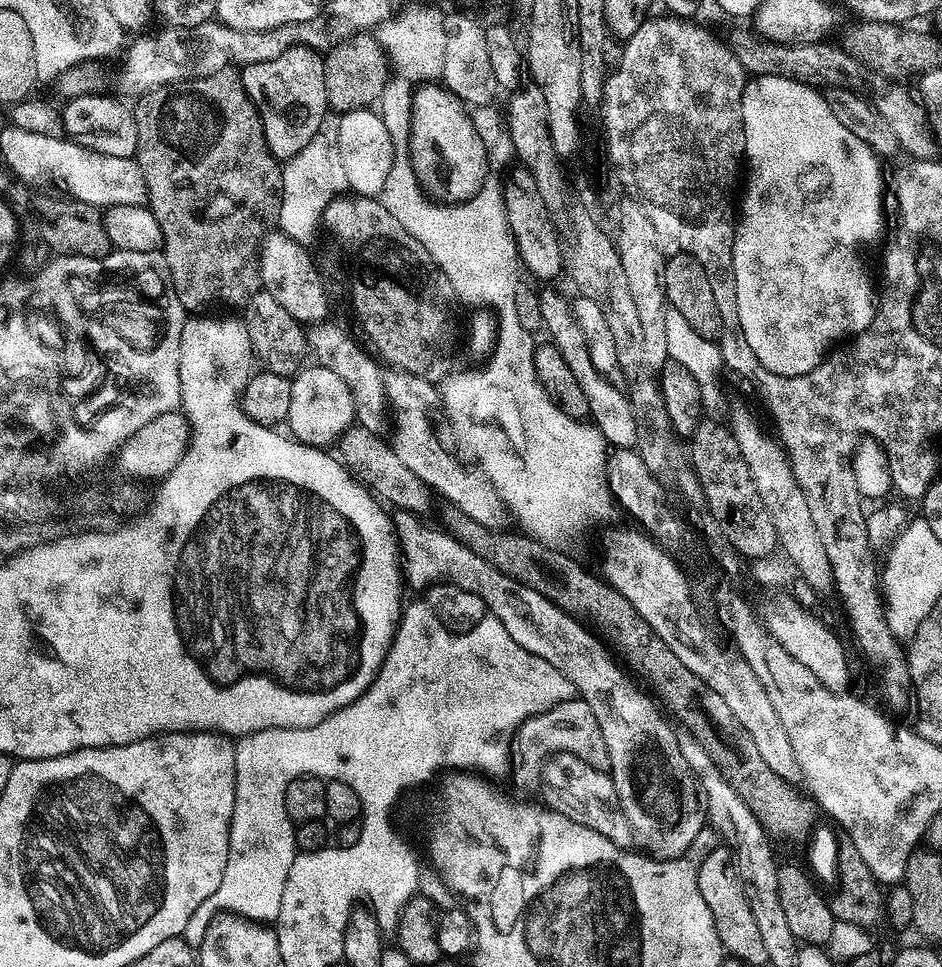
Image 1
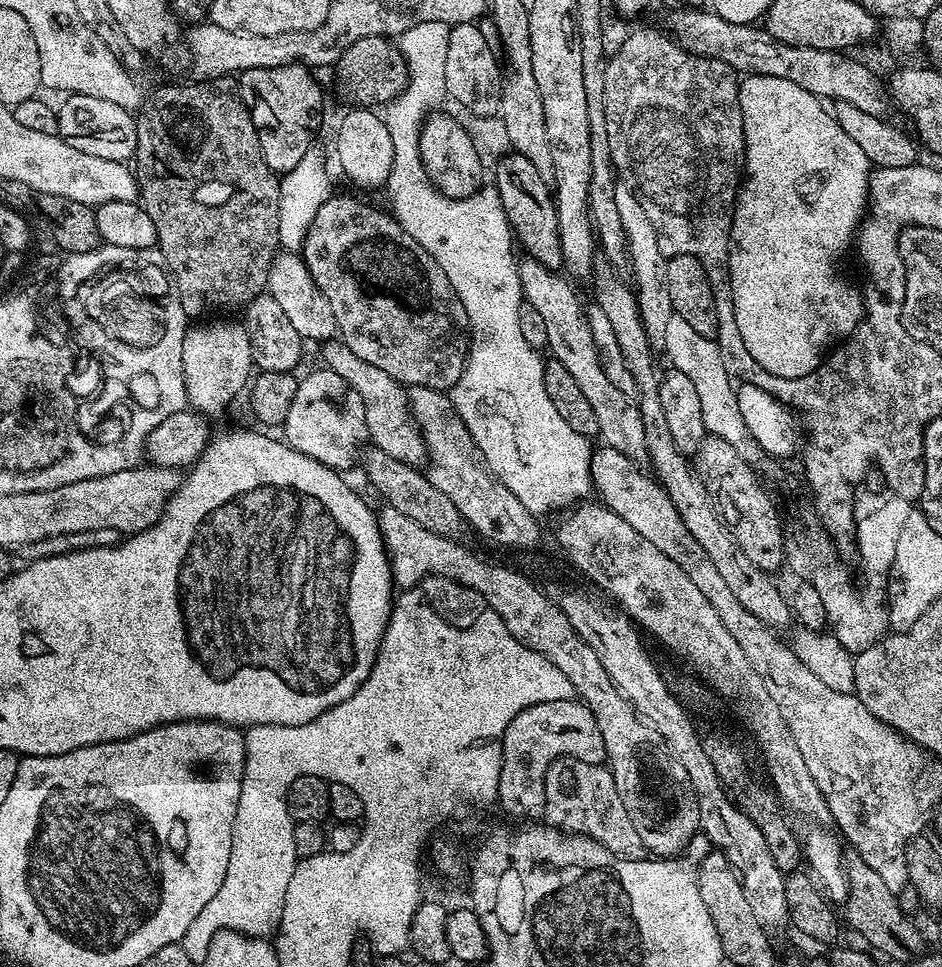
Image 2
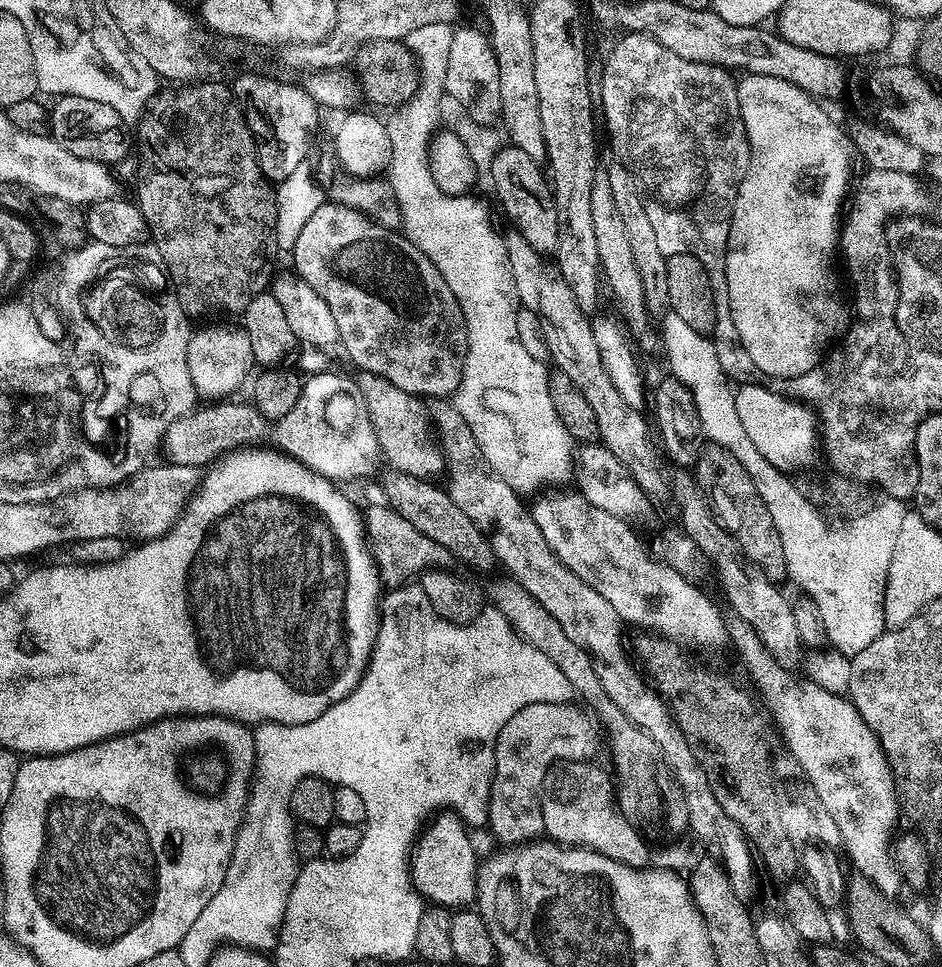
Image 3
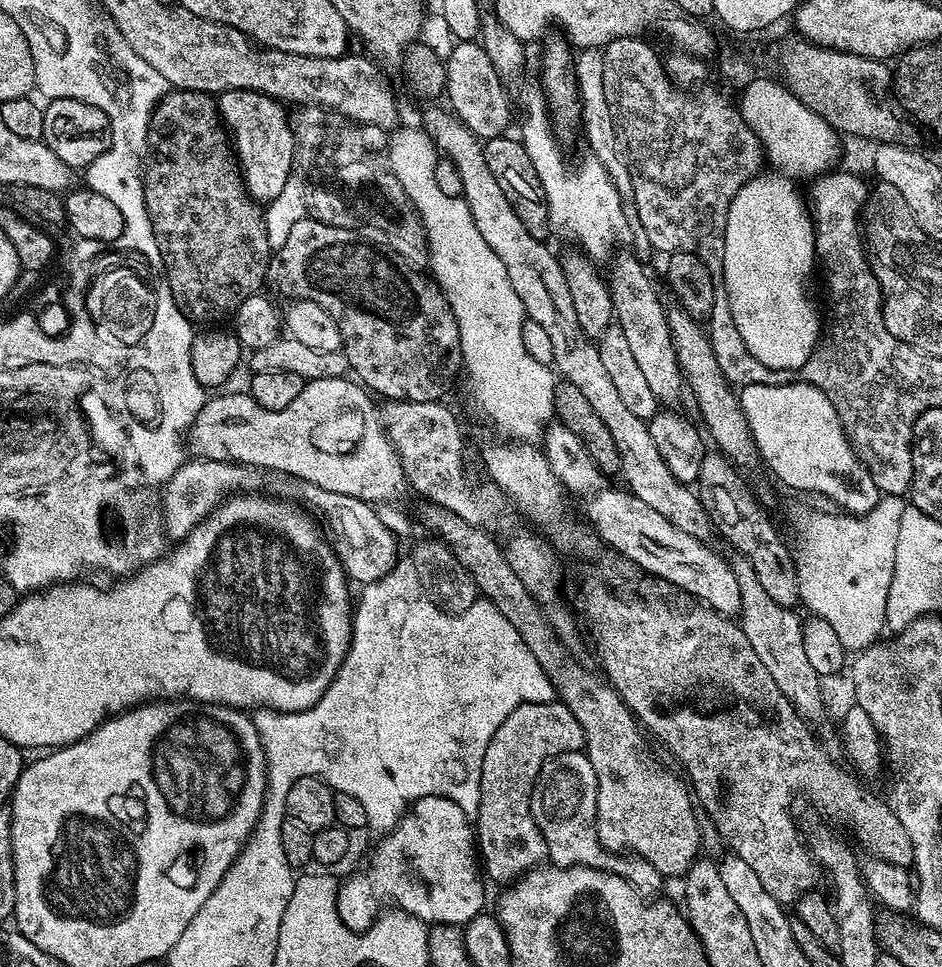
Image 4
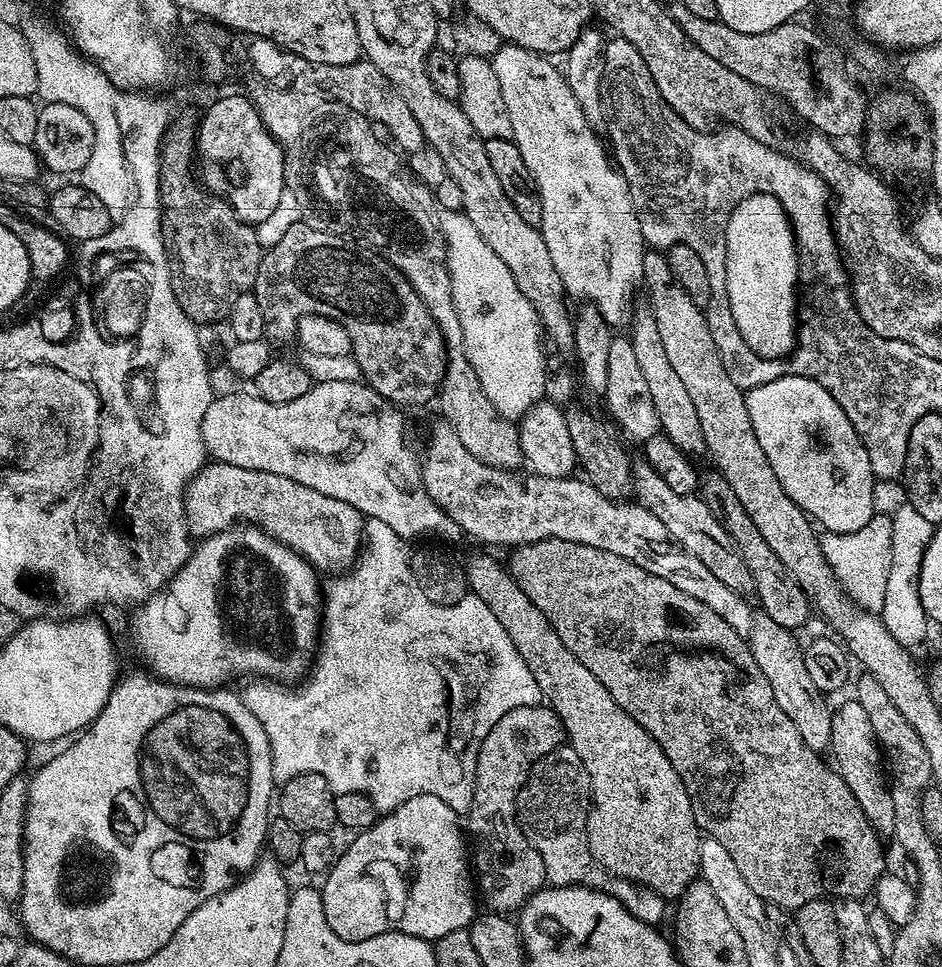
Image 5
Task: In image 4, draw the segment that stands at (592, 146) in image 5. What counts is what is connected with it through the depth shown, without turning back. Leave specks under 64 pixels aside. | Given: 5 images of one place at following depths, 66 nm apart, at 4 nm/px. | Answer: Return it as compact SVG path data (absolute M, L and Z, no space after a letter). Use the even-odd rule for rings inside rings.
M535 83L532 84L524 88L524 108L528 113L524 116L524 125L518 131L518 139L526 154L530 154L530 162L534 162L534 170L542 182L551 231L560 236L577 236L581 244L579 247L589 260L607 261L613 255L612 243L615 242L616 235L624 228L625 201L620 199L610 174L595 158L584 160L581 164L571 164L564 157L564 152L556 141L557 133L550 123L544 93Z

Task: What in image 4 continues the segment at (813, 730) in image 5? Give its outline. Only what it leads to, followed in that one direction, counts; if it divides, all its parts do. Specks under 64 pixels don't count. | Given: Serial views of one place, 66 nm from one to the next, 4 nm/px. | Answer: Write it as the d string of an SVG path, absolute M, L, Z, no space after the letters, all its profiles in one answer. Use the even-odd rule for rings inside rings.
M739 554L733 557L730 563L742 594L738 623L746 634L746 642L754 646L754 654L758 654L758 659L762 666L766 666L770 678L774 678L774 686L778 686L784 699L791 702L805 721L813 722L824 710L824 692L820 689L822 677L810 666L806 659L806 646L802 646L804 625L801 617L796 617L792 608L783 608L781 604L774 602L774 598L770 598L770 594L762 590L752 568L748 566L746 557Z

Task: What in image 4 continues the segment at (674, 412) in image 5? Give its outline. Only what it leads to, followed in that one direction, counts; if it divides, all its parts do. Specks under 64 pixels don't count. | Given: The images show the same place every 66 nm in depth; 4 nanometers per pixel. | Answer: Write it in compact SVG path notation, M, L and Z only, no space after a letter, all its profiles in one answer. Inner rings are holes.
M617 251L611 261L612 278L609 277L607 286L612 296L614 320L619 324L622 334L626 334L632 355L642 369L642 375L646 377L646 383L654 393L657 405L676 406L672 404L679 402L680 395L685 395L686 381L676 358L667 313L662 308L660 296L656 293L647 270L640 265L640 256L635 251L629 251Z

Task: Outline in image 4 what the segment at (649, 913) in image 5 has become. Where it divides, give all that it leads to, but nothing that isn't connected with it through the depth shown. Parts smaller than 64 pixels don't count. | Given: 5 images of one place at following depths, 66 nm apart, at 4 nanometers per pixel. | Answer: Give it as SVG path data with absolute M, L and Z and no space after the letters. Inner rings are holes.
M583 751L563 752L557 756L552 756L540 767L540 772L536 775L536 783L532 786L530 797L530 807L532 817L536 820L536 825L540 827L540 832L544 835L547 859L557 868L603 868L606 872L612 872L615 876L623 876L641 897L648 898L652 892L652 879L657 879L657 872L650 862L639 858L629 858L624 854L609 854L600 844L600 839L596 836L596 775L594 766L590 766L588 757Z

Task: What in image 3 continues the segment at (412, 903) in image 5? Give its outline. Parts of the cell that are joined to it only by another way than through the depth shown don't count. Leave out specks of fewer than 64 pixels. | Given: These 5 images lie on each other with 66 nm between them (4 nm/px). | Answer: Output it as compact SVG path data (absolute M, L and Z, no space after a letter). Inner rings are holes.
M442 810L419 833L409 857L409 879L425 901L449 910L464 910L477 903L480 862L467 831L459 815Z

